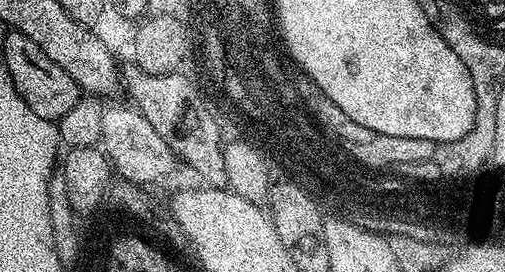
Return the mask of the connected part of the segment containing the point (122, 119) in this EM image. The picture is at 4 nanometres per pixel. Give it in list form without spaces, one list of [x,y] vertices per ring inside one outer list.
[[[132,106],[126,107],[105,107],[103,113],[103,129],[101,130],[100,146],[106,155],[112,170],[121,174],[122,180],[134,185],[148,184],[148,179],[161,179],[173,167],[175,156],[172,149],[155,133],[155,125],[147,121]]]

